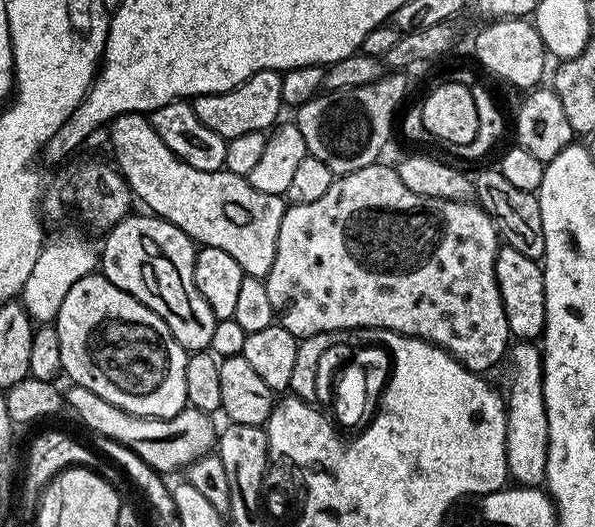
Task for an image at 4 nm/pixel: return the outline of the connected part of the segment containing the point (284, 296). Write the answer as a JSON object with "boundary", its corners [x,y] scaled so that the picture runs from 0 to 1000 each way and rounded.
{"boundary":[[[630,309],[618,317],[605,317],[605,324],[563,334],[558,355],[551,355],[551,364],[539,378],[529,378],[526,385],[482,387],[477,416],[471,416],[471,446],[464,446],[464,491],[457,491],[457,507],[444,529],[466,615],[476,617],[503,643],[580,624],[590,628],[650,624],[661,632],[677,632],[681,639],[703,639],[708,647],[724,647],[758,670],[787,704],[822,710],[822,700],[842,677],[845,683],[852,676],[861,653],[854,605],[847,598],[847,575],[840,567],[840,545],[834,537],[834,484],[840,471],[837,433],[830,429],[829,416],[802,387],[787,381],[726,378],[713,370],[699,370],[699,362],[686,362],[686,355],[679,355],[679,345],[672,340],[667,319],[655,315],[654,321],[642,311]]]}

